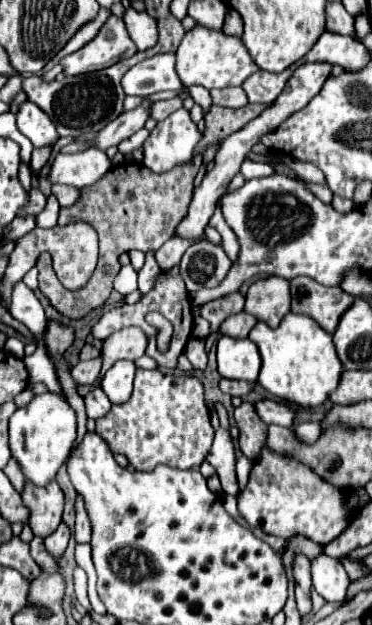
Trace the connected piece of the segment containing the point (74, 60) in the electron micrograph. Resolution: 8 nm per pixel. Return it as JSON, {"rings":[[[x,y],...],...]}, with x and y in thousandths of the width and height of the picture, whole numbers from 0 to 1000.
{"rings":[[[298,26],[266,48],[255,64],[245,64],[234,74],[196,83],[191,90],[169,93],[164,102],[175,109],[175,118],[207,122],[293,109],[320,96],[358,90],[363,83],[368,74],[336,45],[336,35],[315,26]]]}

